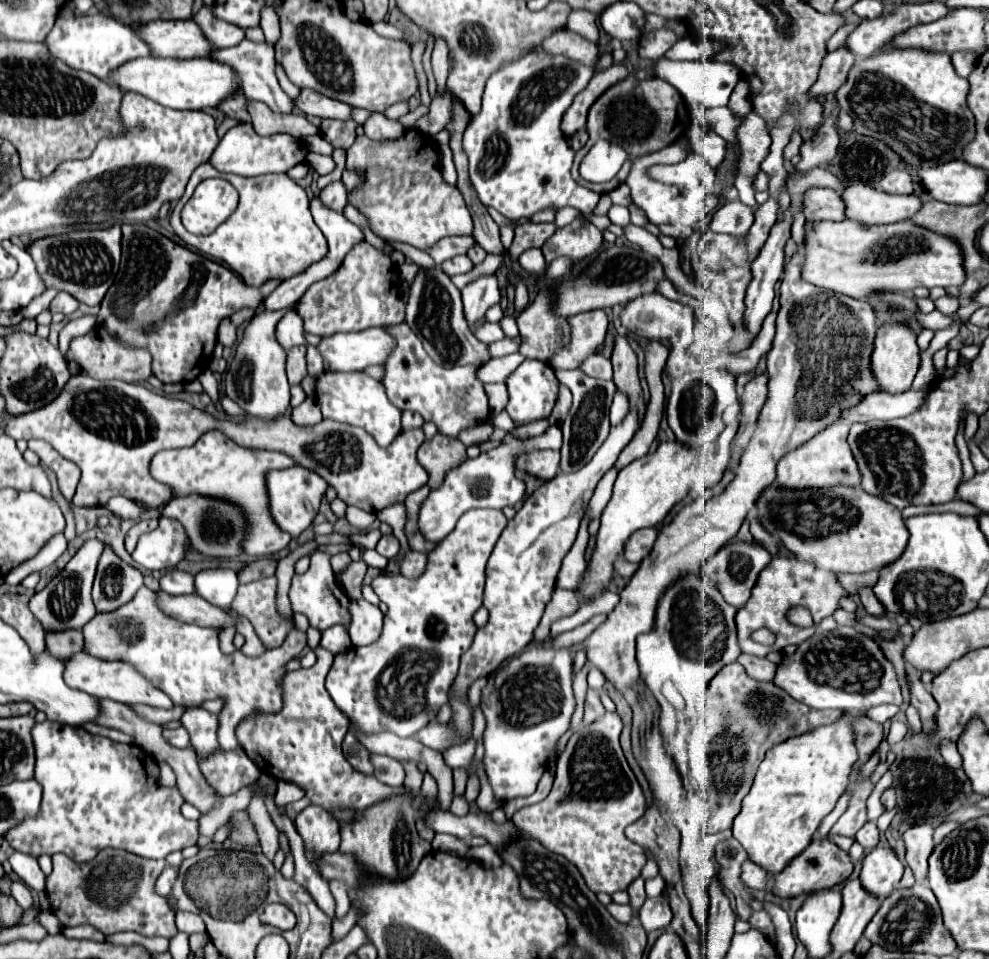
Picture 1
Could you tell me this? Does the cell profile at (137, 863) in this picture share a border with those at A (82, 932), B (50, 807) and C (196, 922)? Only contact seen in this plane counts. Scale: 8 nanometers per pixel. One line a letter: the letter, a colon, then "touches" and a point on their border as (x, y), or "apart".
A: touches (89, 925)
B: touches (105, 848)
C: touches (175, 922)

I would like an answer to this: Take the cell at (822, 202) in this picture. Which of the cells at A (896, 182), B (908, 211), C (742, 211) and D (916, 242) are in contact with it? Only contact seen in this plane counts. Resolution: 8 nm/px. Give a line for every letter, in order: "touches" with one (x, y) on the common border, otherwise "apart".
A: apart
B: touches (843, 205)
C: apart
D: touches (826, 219)

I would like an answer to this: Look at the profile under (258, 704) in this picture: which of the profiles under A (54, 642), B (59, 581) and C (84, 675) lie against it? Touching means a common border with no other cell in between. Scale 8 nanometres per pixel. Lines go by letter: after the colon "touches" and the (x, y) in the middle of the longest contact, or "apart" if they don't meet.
A: touches (83, 639)
B: touches (88, 621)
C: touches (135, 669)

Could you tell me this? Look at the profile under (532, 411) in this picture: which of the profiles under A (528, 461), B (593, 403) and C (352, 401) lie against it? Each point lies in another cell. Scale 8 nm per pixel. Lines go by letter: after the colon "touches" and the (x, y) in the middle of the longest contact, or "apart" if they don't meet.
A: apart
B: touches (556, 375)
C: apart

